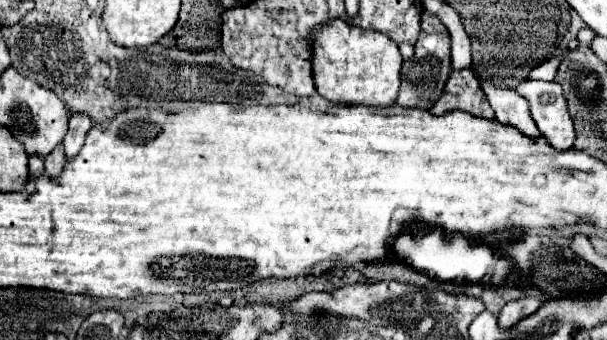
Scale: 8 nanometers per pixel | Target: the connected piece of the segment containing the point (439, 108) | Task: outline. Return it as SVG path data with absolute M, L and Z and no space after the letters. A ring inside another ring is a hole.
M454 70L446 82L446 88L438 102L430 108L434 116L440 116L450 110L464 110L480 118L494 118L494 110L490 108L486 94L478 80L474 80L474 72Z

